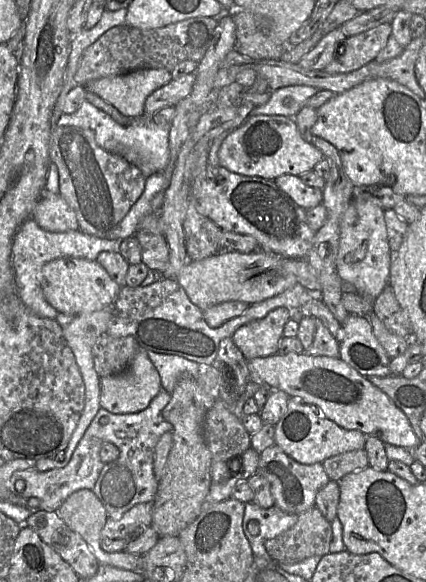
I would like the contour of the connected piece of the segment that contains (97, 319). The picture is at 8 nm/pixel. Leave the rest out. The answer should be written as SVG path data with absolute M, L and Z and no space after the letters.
M112 304L102 310L94 311L91 313L85 313L76 316L70 323L65 325L63 328L63 334L67 341L67 344L71 348L76 363L79 367L80 373L85 386L85 405L77 426L71 436L67 448L59 452L55 458L44 458L35 462L34 467L40 471L45 472L56 468L64 467L70 460L73 451L77 444L83 437L85 431L91 424L92 420L96 416L97 412L101 409L100 406L100 380L101 378L97 374L94 368L94 361L92 355L92 347L96 339L103 333L106 333L108 323L112 317Z

